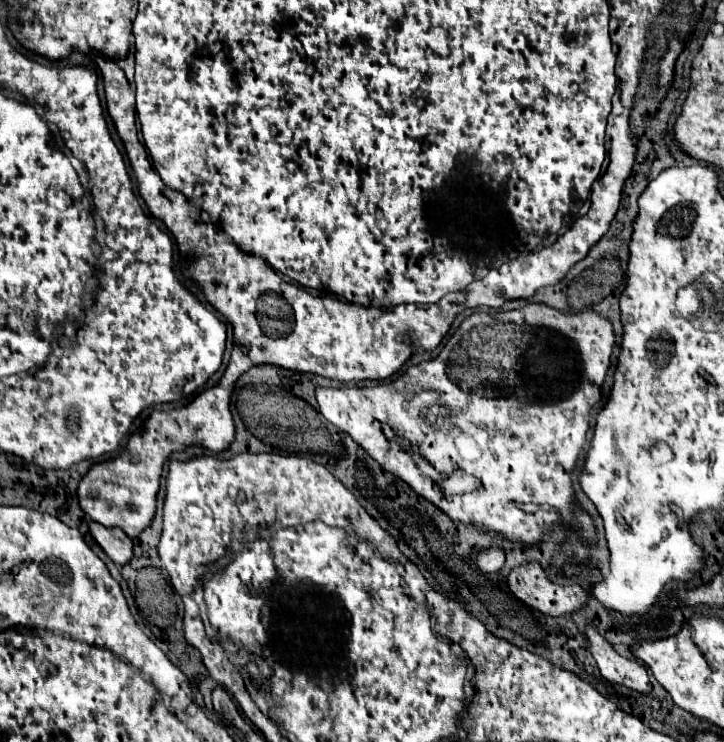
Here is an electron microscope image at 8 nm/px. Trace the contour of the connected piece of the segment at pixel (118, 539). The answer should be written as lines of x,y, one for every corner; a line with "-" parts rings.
90,523
90,533
94,541
104,549
104,553
118,565
122,567
132,559
132,541
122,529
108,529
98,523

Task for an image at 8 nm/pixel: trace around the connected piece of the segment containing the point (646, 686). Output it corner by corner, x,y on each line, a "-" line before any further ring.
594,625
586,627
586,635
588,635
590,651
592,651
604,679
620,683
624,687
630,687
636,693
646,695
652,691
652,683
648,679
646,667
642,667
640,663
636,663
632,659
620,657
612,649
612,645
598,633
598,629

